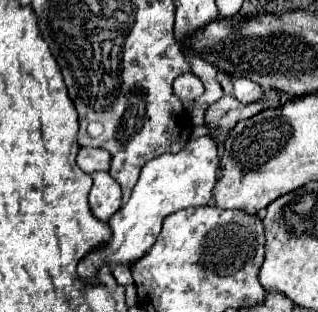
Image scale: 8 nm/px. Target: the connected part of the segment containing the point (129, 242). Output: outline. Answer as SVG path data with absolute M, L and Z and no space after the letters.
M210 136L190 140L182 152L162 154L150 160L148 164L144 164L130 200L108 220L110 230L112 230L110 240L90 250L86 258L78 262L76 272L80 280L94 284L98 278L98 270L102 266L132 264L134 260L140 260L158 240L160 230L162 230L162 220L166 216L182 208L206 206L212 200L212 190L214 190L214 184L218 182L218 176L216 176L218 164L220 164L218 144Z

